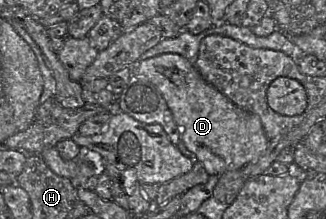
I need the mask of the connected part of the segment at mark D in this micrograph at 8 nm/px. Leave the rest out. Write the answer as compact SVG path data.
M164 53L145 60L140 60L131 67L132 74L145 76L160 92L175 123L181 131L181 142L193 152L209 174L221 175L224 172L242 169L247 164L256 162L266 151L269 140L265 134L260 117L243 110L214 86L206 82L187 58L175 53Z

